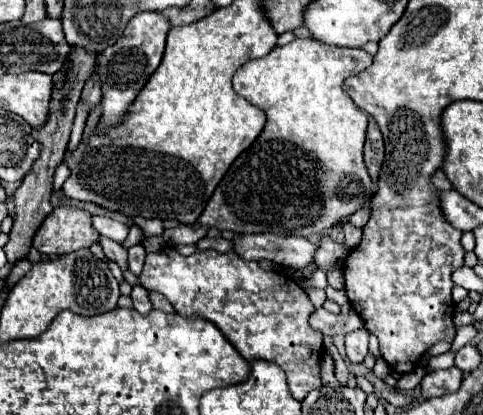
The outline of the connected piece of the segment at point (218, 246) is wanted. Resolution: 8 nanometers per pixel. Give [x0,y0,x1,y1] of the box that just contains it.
[197,238,232,253]

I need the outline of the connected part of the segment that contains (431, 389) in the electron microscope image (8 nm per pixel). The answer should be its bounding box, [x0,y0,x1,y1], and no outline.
[421,366,463,398]

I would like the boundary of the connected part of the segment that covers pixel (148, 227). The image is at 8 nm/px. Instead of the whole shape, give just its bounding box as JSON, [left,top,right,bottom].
[129,217,164,239]

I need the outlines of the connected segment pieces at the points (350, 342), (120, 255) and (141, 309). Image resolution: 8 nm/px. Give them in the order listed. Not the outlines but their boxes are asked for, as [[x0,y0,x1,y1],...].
[[345,328,369,362],[99,238,127,270],[131,286,153,314]]

